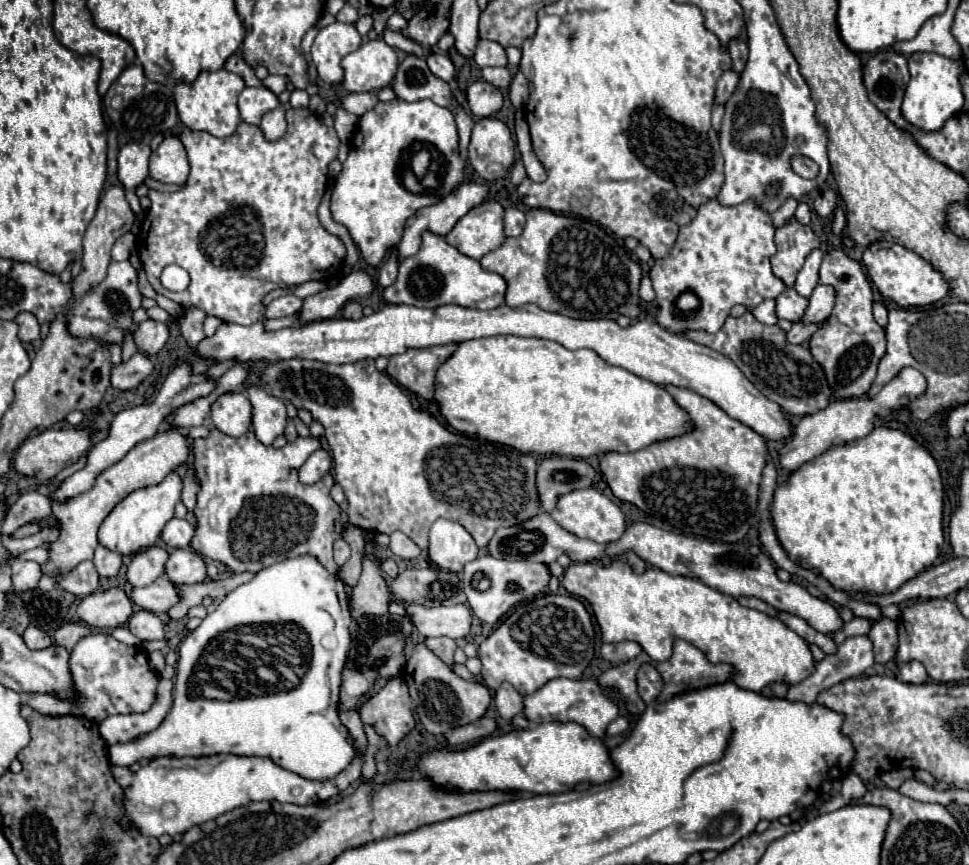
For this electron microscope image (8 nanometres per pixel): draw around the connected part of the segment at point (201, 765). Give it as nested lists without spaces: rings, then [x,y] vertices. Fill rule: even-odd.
[[[339,711],[339,719],[353,737],[355,759],[337,777],[325,781],[311,781],[299,777],[275,765],[269,757],[239,757],[239,755],[211,755],[197,759],[161,757],[161,759],[151,759],[137,773],[131,773],[129,769],[123,767],[113,767],[111,769],[113,777],[125,791],[125,809],[127,809],[125,821],[133,821],[133,825],[143,835],[159,837],[163,833],[167,835],[185,833],[187,829],[211,821],[227,811],[233,811],[235,807],[247,805],[249,801],[275,799],[279,803],[299,803],[299,805],[327,801],[329,797],[345,791],[351,783],[355,783],[355,779],[359,779],[363,767],[363,753],[367,749],[367,737],[359,713]]]

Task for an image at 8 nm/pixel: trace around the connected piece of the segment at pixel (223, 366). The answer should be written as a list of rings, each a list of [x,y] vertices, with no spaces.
[[[225,361],[225,363],[215,363],[213,367],[209,367],[203,375],[205,375],[205,379],[211,379],[211,381],[215,381],[215,379],[219,379],[227,369],[231,369],[233,367],[233,363],[235,361]]]

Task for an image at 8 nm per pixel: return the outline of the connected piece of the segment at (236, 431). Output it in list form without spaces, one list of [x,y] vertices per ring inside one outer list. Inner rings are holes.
[[[241,391],[225,393],[211,405],[211,419],[215,427],[231,437],[239,437],[249,431],[251,413],[251,403]]]

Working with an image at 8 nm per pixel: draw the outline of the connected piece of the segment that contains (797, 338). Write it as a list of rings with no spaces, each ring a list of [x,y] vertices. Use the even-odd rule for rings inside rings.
[[[795,323],[795,325],[787,331],[787,341],[789,341],[791,345],[803,345],[803,343],[813,335],[813,331],[819,329],[819,327],[821,327],[821,323],[819,323],[819,325],[803,325],[803,323]]]

